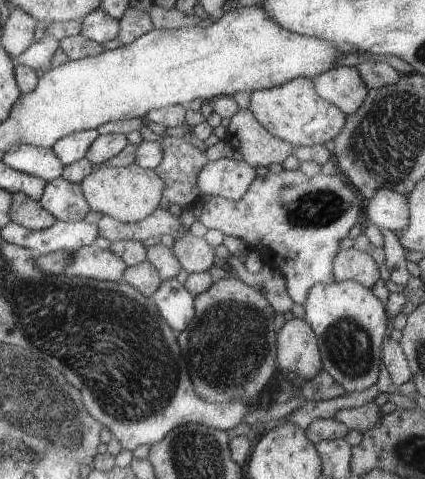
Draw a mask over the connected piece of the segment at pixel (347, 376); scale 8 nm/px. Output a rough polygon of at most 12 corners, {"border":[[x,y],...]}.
{"border":[[353,280],[316,283],[303,319],[322,371],[375,384],[383,304]]}

